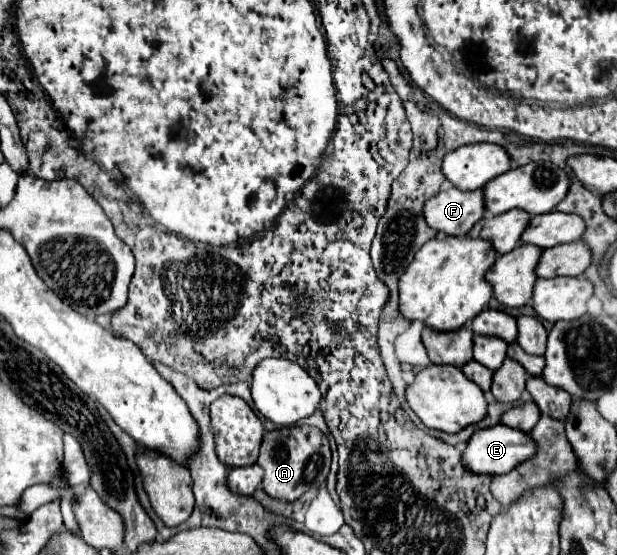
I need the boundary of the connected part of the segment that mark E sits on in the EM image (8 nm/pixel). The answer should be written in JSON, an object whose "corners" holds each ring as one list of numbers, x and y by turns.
{"corners":[[496,425,488,429,480,429,472,435,464,449,464,465,472,473,486,473,486,475,502,475,512,471,516,465,532,459,538,453,536,443,532,441,530,433,520,433,518,429,508,429,508,425]]}

